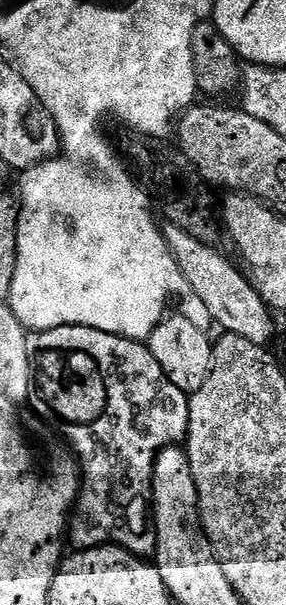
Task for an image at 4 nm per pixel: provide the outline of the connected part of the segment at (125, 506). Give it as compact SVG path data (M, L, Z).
M60 327L59 329L35 331L30 334L27 341L27 353L33 366L33 385L31 388L33 411L39 418L46 419L62 435L58 436L62 440L67 441L68 446L72 448L76 458L79 460L79 470L83 476L83 482L75 504L75 514L67 524L68 542L78 551L112 545L127 549L132 555L156 556L157 530L153 528L151 518L153 466L160 451L164 451L166 447L180 444L185 436L189 434L189 395L186 392L180 391L175 385L171 385L167 373L163 373L159 361L155 361L155 357L149 352L149 348L144 342L135 339L124 339L122 335L103 333L99 329L91 329L90 327Z

